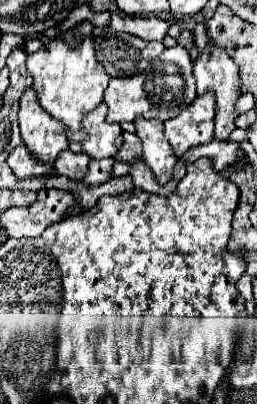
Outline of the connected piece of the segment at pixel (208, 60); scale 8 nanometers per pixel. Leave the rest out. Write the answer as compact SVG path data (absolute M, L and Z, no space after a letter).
M210 42L200 56L194 62L194 76L196 76L196 84L198 84L198 94L204 94L206 90L212 90L216 94L216 116L214 116L214 138L216 140L226 140L230 136L230 132L236 128L234 120L236 120L236 110L234 104L240 96L240 78L238 78L238 66L234 64L234 60L226 54L224 48L214 46L214 42Z

